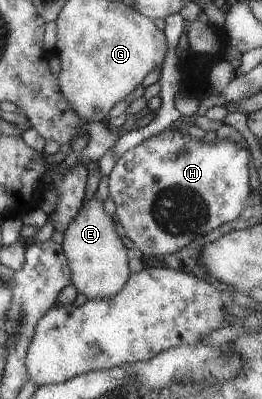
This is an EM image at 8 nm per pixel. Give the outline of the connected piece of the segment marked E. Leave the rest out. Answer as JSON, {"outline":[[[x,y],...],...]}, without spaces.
{"outline":[[[97,196],[86,202],[84,199],[83,206],[64,231],[62,243],[72,273],[72,284],[78,293],[87,295],[88,300],[114,296],[131,275],[127,248],[117,233],[115,217],[105,211],[103,203]]]}

